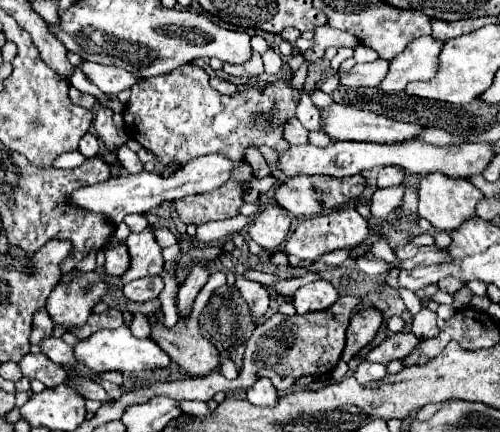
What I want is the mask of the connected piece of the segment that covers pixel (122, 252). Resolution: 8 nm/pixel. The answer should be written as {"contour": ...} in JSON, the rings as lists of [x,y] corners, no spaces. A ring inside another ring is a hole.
{"contour":[[[118,244],[114,250],[106,252],[106,274],[124,274],[124,270],[130,268],[130,254],[126,244]]]}

